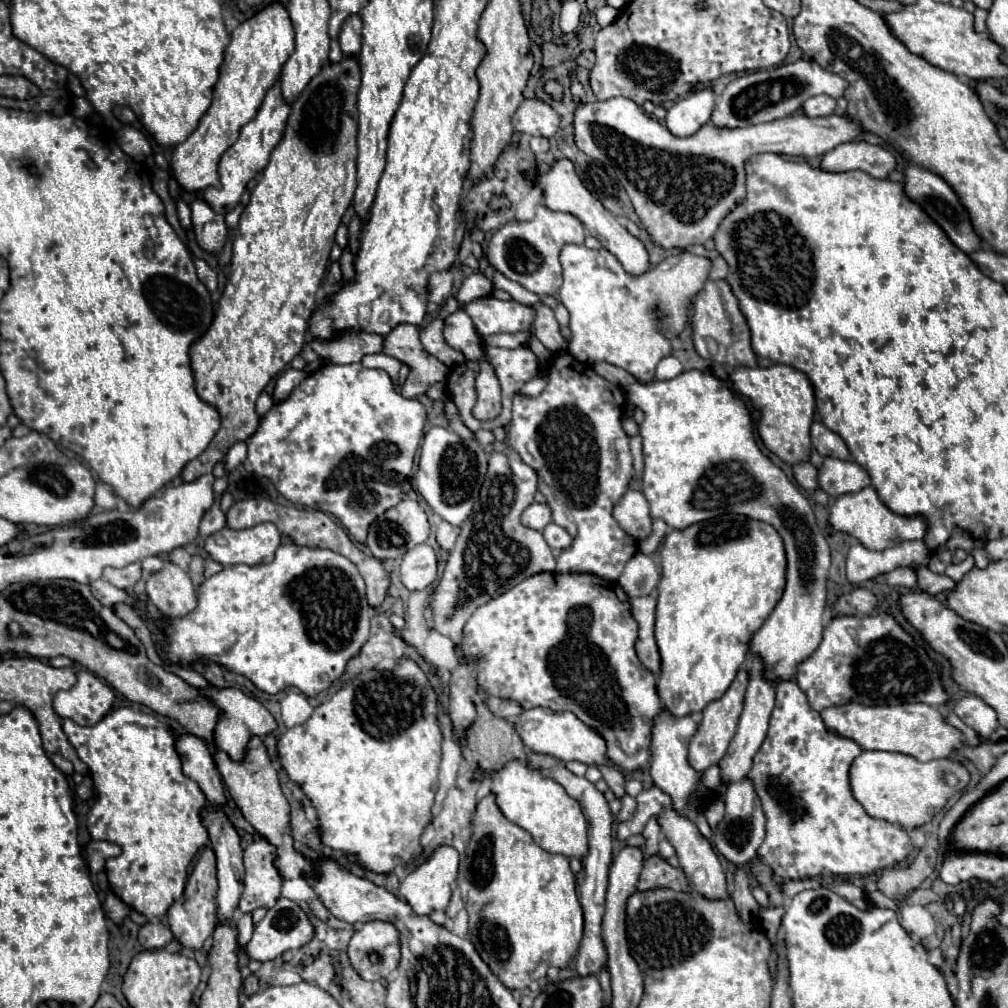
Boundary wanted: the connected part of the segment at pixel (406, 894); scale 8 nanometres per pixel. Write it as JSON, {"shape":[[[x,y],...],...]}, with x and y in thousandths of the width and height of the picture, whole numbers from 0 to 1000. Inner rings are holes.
{"shape":[[[435,840],[425,854],[415,858],[415,862],[411,862],[409,868],[405,868],[397,876],[397,888],[405,894],[409,904],[415,908],[427,908],[429,904],[440,904],[446,894],[452,868],[454,868],[454,844],[450,840]]]}

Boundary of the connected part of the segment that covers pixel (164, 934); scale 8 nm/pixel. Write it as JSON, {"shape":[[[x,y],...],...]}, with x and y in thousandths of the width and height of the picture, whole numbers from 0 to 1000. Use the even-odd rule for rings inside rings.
{"shape":[[[145,916],[137,924],[137,934],[143,941],[159,941],[171,934],[171,924],[163,916]]]}

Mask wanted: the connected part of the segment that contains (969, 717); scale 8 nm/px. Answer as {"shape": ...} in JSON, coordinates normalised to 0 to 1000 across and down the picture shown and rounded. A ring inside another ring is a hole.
{"shape":[[[958,689],[956,693],[952,693],[946,701],[946,707],[970,727],[972,735],[978,735],[982,727],[990,721],[986,703],[976,699],[976,695],[972,695],[972,691],[968,689]]]}

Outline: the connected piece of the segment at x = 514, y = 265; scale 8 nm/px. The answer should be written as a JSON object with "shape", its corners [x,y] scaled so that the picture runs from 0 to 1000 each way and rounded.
{"shape":[[[540,203],[532,205],[532,215],[528,219],[506,219],[498,223],[484,241],[482,255],[486,263],[500,275],[520,283],[532,293],[554,293],[558,283],[558,267],[554,261],[554,251],[563,241],[579,241],[581,227],[573,215],[558,209],[548,209]]]}

